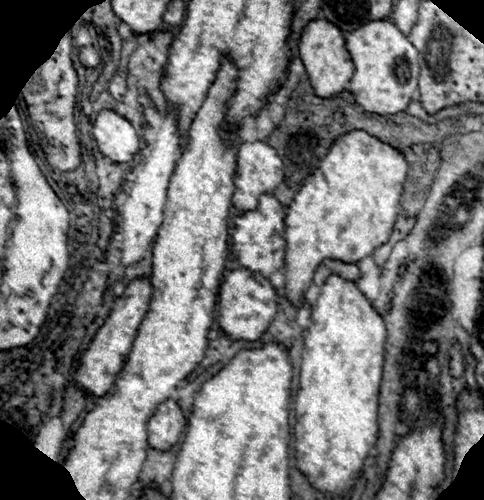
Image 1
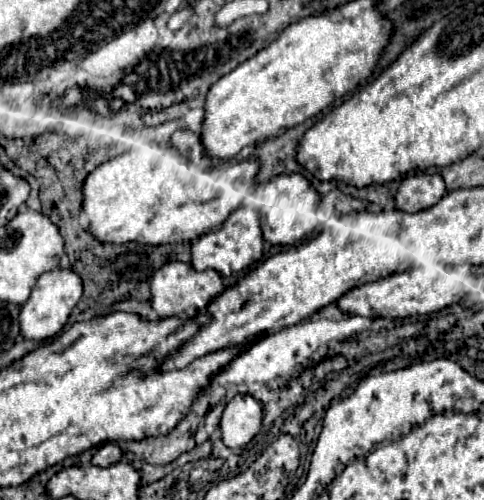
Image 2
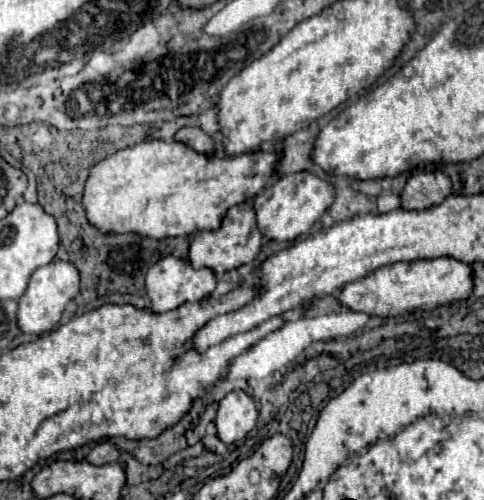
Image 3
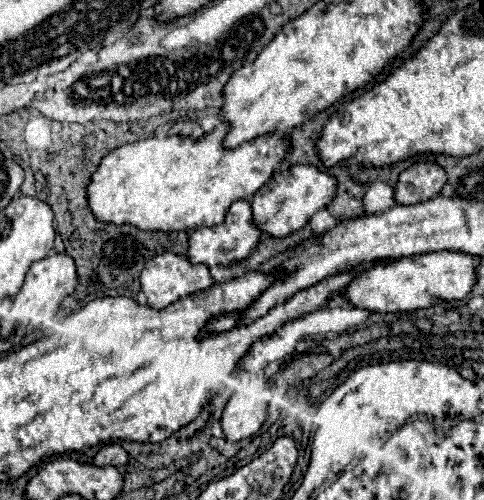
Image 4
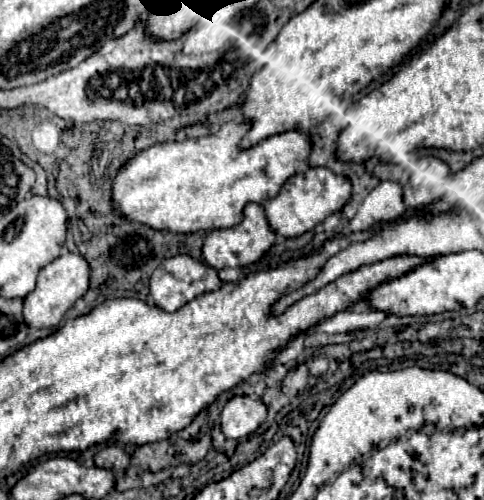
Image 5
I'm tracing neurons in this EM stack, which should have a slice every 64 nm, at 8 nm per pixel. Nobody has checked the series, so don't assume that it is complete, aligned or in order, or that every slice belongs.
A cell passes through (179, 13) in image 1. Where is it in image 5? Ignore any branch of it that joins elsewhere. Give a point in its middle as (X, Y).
(114, 458)

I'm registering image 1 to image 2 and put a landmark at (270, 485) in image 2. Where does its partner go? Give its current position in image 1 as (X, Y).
(47, 120)

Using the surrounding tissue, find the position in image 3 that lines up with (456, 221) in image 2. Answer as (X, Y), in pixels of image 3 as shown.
(462, 223)

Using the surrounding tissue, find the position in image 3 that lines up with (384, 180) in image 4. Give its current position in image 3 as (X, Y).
(390, 182)

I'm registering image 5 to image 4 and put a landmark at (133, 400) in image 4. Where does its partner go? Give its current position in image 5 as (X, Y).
(131, 401)

